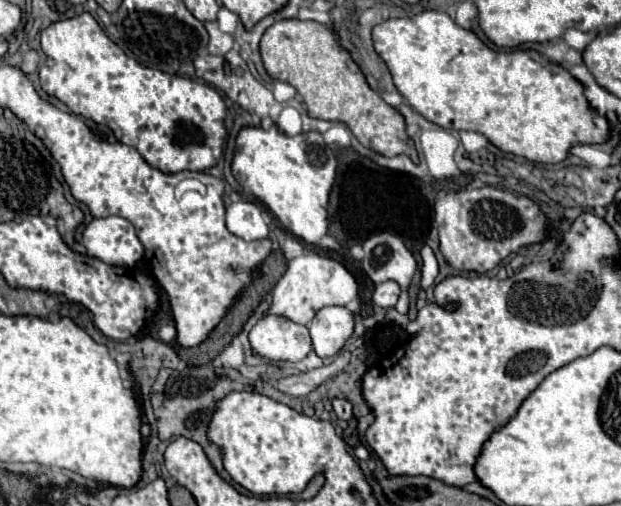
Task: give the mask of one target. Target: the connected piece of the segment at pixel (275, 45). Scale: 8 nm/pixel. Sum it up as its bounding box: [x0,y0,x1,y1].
[261,19,419,163]

